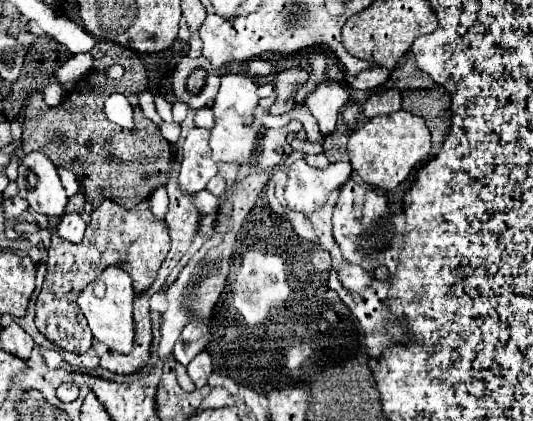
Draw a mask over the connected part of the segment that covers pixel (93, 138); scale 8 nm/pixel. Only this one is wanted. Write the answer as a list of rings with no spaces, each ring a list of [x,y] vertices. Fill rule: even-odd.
[[[101,40],[93,50],[93,68],[77,80],[77,84],[63,96],[63,102],[55,108],[47,106],[43,92],[35,92],[25,106],[23,122],[23,150],[25,152],[43,152],[57,166],[71,168],[79,180],[81,192],[95,210],[103,198],[111,198],[123,208],[135,208],[139,202],[151,196],[159,186],[165,186],[169,180],[173,150],[171,144],[161,136],[157,124],[143,116],[139,108],[139,94],[147,92],[147,70],[139,62],[137,54],[129,48],[123,48],[115,42]],[[121,64],[125,74],[119,80],[107,76],[107,68]],[[121,92],[133,106],[135,128],[125,130],[115,126],[103,112],[103,102],[109,94]],[[49,130],[61,130],[65,134],[65,144],[55,144],[49,136]]]

